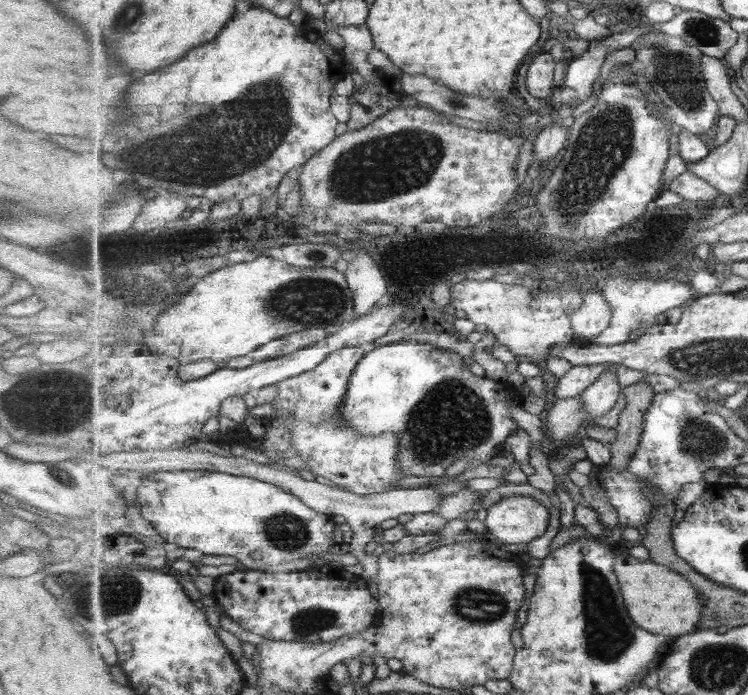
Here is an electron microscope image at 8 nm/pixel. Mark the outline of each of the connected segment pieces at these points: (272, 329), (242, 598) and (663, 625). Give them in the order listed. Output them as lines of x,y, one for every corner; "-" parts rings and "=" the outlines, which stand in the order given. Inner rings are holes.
259,256
256,259
243,261
240,263
233,263
221,270
216,270
207,276
204,276
199,282
195,283
191,291
173,307
167,310
163,310
159,314
157,325
153,331
145,331
146,342
151,348
153,354
162,354
162,356
173,356
176,360
179,360
181,365
187,365
192,363
201,362
203,360
211,360
221,366
225,364
229,359
250,355
253,350
257,350
259,346
263,344
269,344
271,340
277,340
279,337
287,336
287,334
294,334
305,330
311,330
315,328
327,328
328,326
341,327
351,323
358,313
355,309
355,300
353,297
352,288
349,287
348,277
343,272
335,270
334,267
313,267
313,268
299,268
285,262
282,258
276,259
272,256
=
327,563
286,573
240,566
218,576
211,595
244,630
289,642
328,643
345,635
372,631
382,608
360,575
=
619,552
616,555
615,571
629,614
641,628
661,635
664,639
678,638
697,630
697,625
704,614
701,612
703,604
699,600
701,596
697,594
697,588
693,588
687,577
681,573
677,574
665,565
629,556
627,552

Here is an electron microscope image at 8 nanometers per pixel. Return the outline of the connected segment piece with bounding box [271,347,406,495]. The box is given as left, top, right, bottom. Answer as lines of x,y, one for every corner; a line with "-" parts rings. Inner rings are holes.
363,347
337,350
317,369
279,383
279,393
272,402
276,407
271,416
293,416
292,448
307,464
305,470
327,478
336,487
361,495
388,491
406,477
397,461
401,449
399,434
387,432
383,436
366,438
351,425
345,425
339,415
352,375
367,351

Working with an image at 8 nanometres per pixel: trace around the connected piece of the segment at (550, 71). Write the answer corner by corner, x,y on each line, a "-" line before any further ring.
548,52
537,55
528,66
526,74
526,90
541,102
546,102
555,86
555,62

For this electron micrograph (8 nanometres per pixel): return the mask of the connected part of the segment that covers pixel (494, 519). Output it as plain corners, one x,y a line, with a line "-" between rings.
531,496
506,497
487,510
485,528
503,544
529,544
549,530
550,509

